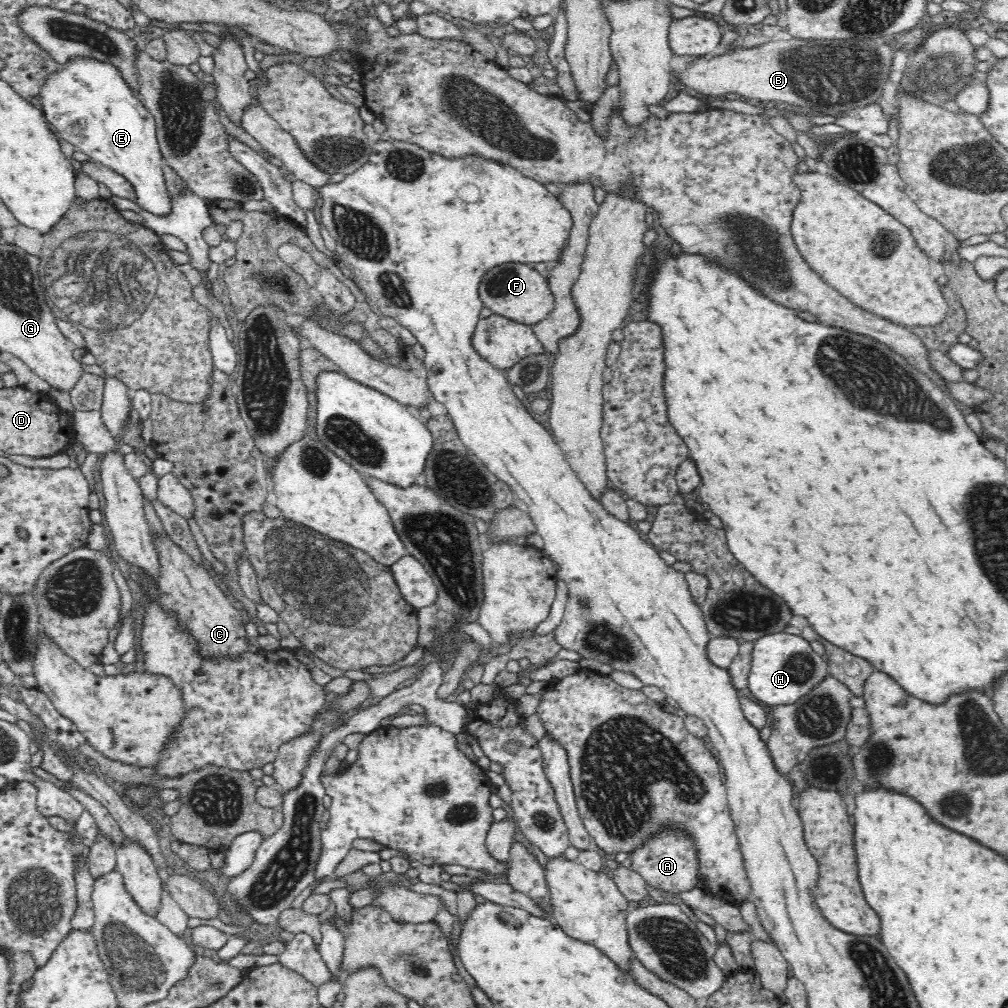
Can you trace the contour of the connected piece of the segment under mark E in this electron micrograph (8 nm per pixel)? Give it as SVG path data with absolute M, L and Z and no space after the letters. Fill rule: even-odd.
M75 59L72 63L62 66L60 72L51 74L41 91L40 102L46 120L56 128L60 138L74 144L75 151L88 155L128 179L133 188L135 203L144 212L162 218L172 214L172 197L164 178L164 163L159 150L155 119L142 100L122 81L116 68L90 59Z

